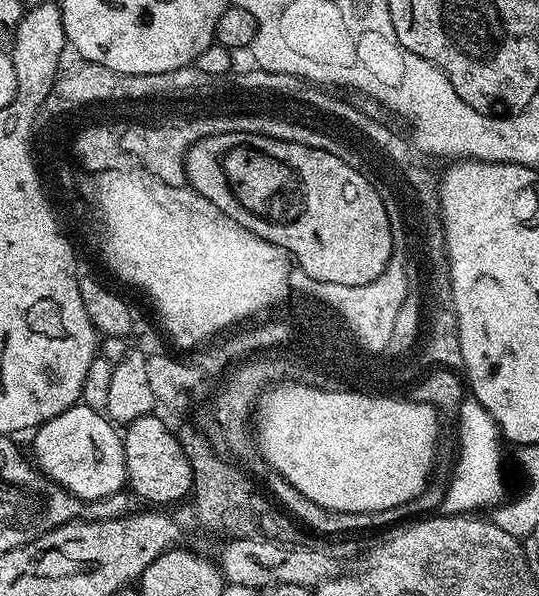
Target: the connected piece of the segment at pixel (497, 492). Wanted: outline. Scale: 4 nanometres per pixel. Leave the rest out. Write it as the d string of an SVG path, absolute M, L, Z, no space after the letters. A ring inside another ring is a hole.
M466 395L460 404L460 410L455 421L457 427L458 458L454 468L451 468L450 480L442 511L446 515L466 515L492 507L498 507L504 501L505 482L503 480L503 446L502 432L496 420L478 399Z

